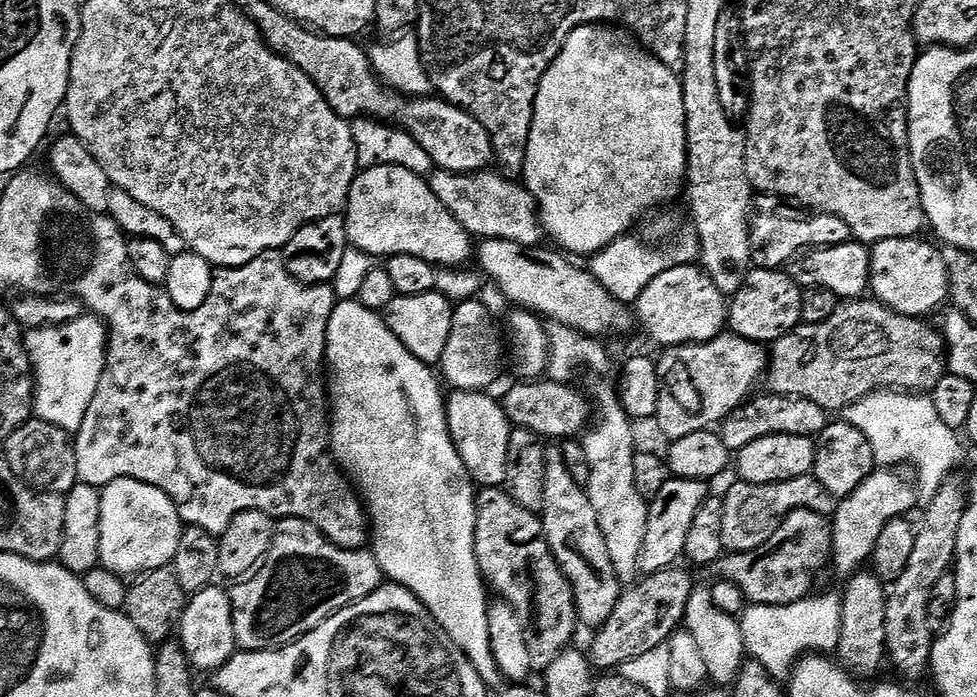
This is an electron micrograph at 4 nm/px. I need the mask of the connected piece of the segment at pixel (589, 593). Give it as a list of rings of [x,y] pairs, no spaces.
[[[549,447],[544,457],[548,463],[542,513],[544,536],[562,574],[570,582],[579,623],[589,624],[589,629],[595,630],[604,625],[610,614],[614,614],[614,606],[620,600],[622,582],[614,574],[610,553],[606,550],[606,538],[602,538],[598,514],[594,514],[594,506],[590,506],[586,489],[578,486],[570,470],[566,470],[559,447]]]

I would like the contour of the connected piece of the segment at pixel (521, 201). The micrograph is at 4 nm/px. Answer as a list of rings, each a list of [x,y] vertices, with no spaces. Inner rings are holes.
[[[433,171],[430,183],[438,202],[446,206],[458,222],[473,238],[485,240],[509,240],[519,244],[536,246],[541,243],[542,229],[536,199],[523,183],[508,180],[499,171],[471,172],[468,176],[455,176],[453,172]],[[541,238],[541,240],[540,240]]]

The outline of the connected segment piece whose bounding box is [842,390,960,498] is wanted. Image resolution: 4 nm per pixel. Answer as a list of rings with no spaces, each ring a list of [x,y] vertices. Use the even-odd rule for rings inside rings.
[[[881,390],[872,392],[862,398],[857,404],[845,408],[843,419],[862,430],[866,434],[866,442],[870,442],[870,450],[874,450],[874,458],[880,466],[900,466],[896,464],[913,464],[920,475],[918,488],[925,497],[931,498],[933,494],[944,485],[945,480],[957,471],[956,463],[960,460],[960,440],[957,429],[946,426],[942,418],[938,418],[938,410],[934,410],[934,402],[924,394],[913,394],[899,390]]]

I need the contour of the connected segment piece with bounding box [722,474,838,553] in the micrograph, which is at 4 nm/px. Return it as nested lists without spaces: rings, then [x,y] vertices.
[[[809,474],[802,478],[790,478],[786,482],[778,482],[777,484],[745,484],[736,482],[736,485],[728,493],[723,493],[722,499],[724,501],[722,506],[722,546],[725,553],[758,550],[758,546],[762,546],[762,542],[766,542],[770,538],[770,534],[774,534],[774,530],[778,530],[780,523],[795,508],[814,510],[814,514],[822,514],[831,518],[836,514],[838,503],[837,496],[830,494],[830,490],[826,490],[826,486],[822,486],[822,482],[818,482],[815,474]]]

